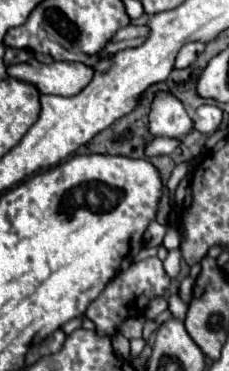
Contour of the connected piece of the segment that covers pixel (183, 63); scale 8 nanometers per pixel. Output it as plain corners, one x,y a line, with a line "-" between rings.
189,42
189,44
185,44
179,50
179,54
177,54
175,68
187,68
197,58
197,54
201,54
203,50
205,50
205,44
203,42

